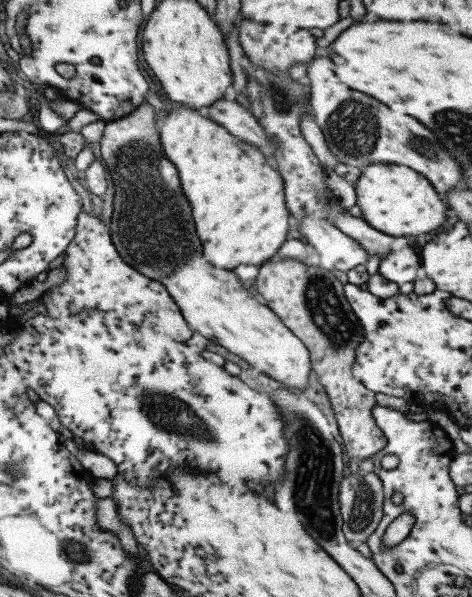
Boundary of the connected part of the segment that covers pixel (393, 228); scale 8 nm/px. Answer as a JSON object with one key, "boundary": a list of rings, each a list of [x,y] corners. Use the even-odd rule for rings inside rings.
{"boundary":[[[382,163],[368,165],[363,169],[356,183],[355,191],[356,204],[361,209],[362,218],[377,231],[386,233],[386,235],[395,239],[409,237],[413,240],[419,235],[427,233],[438,234],[440,229],[446,230],[450,221],[452,221],[446,214],[447,207],[438,196],[439,193],[434,189],[434,186],[428,181],[428,178],[404,165],[382,165]]]}

